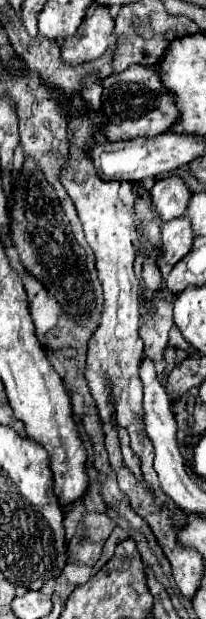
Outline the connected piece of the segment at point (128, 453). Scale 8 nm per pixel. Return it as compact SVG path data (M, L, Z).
M117 426L117 432L119 432L119 440L121 440L121 450L123 450L123 462L125 466L133 472L133 476L141 482L141 466L139 466L139 458L137 454L133 454L131 446L129 446L129 434L125 428Z

